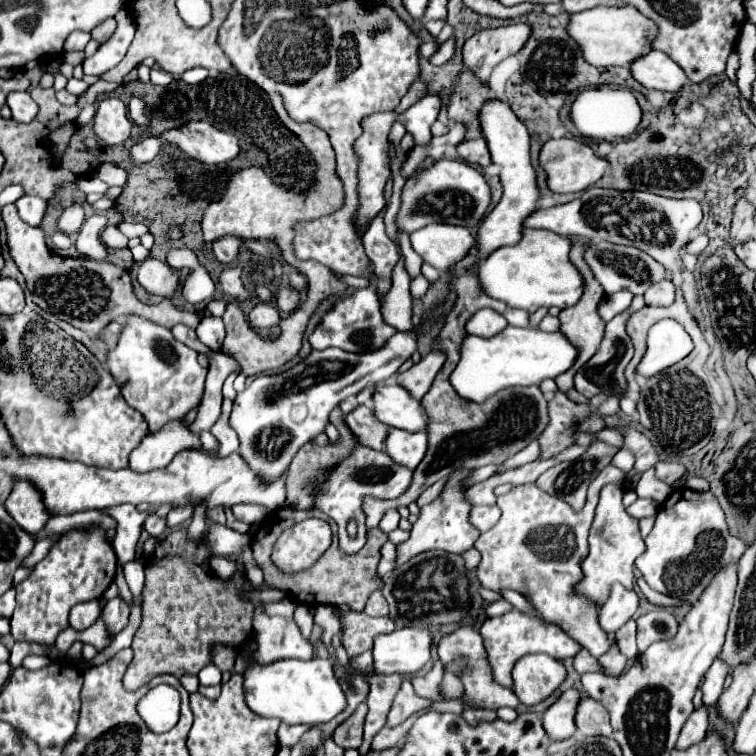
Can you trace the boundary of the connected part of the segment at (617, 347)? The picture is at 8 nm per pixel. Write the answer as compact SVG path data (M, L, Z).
M635 296L633 304L631 304L625 312L617 314L611 322L607 322L605 338L603 338L599 350L595 352L595 356L593 356L593 358L577 372L577 376L575 376L575 388L577 388L585 398L593 398L593 396L603 394L603 392L609 394L609 396L623 398L623 392L627 390L625 368L627 368L627 364L631 362L633 352L635 352L635 350L633 350L633 342L629 340L629 336L627 336L627 332L625 332L625 322L627 322L627 318L629 318L633 312L637 312L637 310L643 308L643 306L645 306L643 296Z

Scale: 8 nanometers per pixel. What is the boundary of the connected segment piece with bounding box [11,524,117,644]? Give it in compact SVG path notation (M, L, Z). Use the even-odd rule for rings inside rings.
M90 524L86 527L76 527L63 534L49 550L47 558L41 560L35 570L15 586L17 590L17 608L11 616L11 634L15 640L25 640L25 642L39 642L39 644L53 644L57 634L69 626L69 610L71 606L79 602L89 602L97 600L103 596L103 592L109 588L109 584L115 578L115 566L117 558L111 546L111 540L105 534L105 528Z

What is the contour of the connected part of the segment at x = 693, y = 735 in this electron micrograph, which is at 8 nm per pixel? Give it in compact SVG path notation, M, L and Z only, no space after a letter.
M699 708L695 710L689 720L685 722L681 734L679 734L679 740L675 744L675 750L685 750L687 746L691 744L697 744L699 740L705 738L705 732L707 732L707 708Z

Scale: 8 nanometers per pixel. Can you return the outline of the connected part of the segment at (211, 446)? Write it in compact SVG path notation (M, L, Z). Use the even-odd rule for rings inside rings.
M201 432L199 438L201 438L201 450L203 452L209 452L209 454L217 452L217 440L213 438L211 432Z

